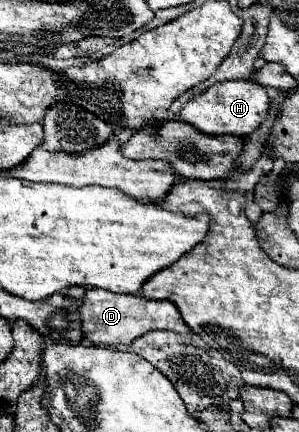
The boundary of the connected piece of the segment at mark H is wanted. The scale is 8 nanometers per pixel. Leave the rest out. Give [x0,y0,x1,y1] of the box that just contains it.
[180,81,272,135]

